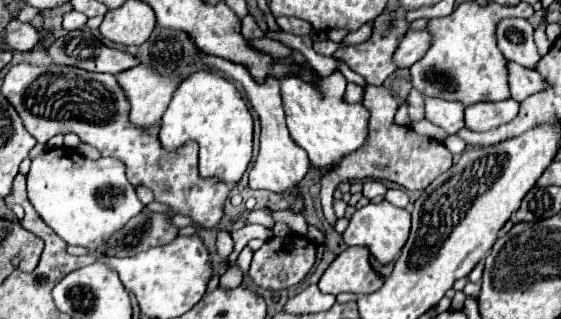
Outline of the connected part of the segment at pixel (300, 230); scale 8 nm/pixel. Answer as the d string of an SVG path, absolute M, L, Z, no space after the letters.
M288 209L270 211L270 215L272 215L272 217L276 215L278 221L286 221L288 227L292 229L292 233L296 233L296 235L304 235L304 237L306 237L306 227L308 227L308 223L302 219L302 215L294 213L294 211L288 211Z

